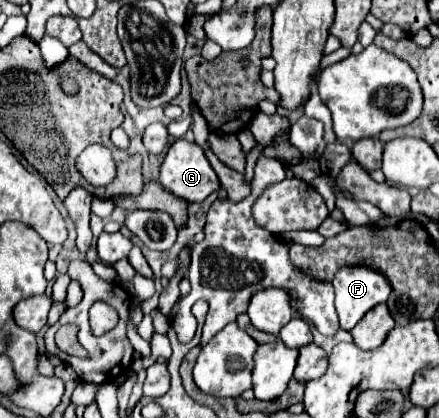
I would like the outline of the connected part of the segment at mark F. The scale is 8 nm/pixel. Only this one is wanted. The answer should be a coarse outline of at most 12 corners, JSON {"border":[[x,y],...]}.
{"border":[[364,266],[332,284],[342,330],[390,296],[388,280]]}

